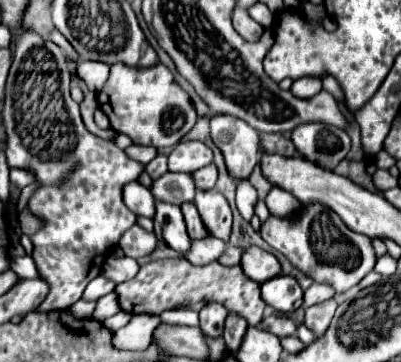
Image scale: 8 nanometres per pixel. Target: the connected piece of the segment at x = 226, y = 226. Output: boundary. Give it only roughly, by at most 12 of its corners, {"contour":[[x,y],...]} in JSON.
{"contour":[[196,191],[194,205],[212,237],[228,243],[232,211],[218,191]]}

